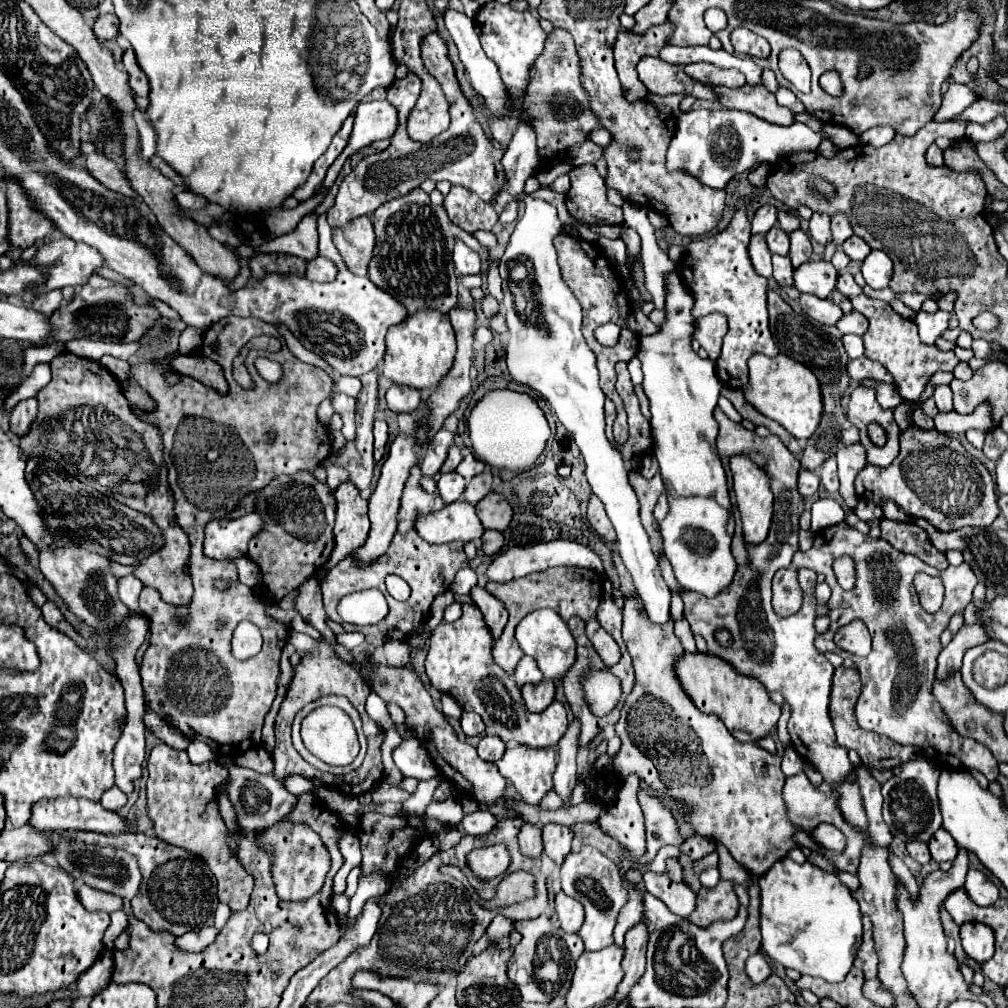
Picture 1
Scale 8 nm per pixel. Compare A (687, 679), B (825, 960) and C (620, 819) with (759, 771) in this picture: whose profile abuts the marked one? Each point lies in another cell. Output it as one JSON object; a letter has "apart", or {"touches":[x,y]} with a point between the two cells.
{"A":{"touches":[701,710]},"B":{"touches":[772,865]},"C":{"touches":[632,773]}}

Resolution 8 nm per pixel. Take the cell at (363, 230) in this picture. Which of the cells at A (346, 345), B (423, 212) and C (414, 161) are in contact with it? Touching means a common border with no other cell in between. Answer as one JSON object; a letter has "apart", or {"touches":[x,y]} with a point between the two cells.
{"A":{"touches":[343,259]},"B":{"touches":[374,245]},"C":{"touches":[351,220]}}

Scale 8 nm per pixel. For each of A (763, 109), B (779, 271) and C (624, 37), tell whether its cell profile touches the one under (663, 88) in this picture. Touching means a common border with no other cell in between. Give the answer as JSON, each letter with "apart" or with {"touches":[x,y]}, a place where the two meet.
{"A":{"touches":[716,94]},"B":"apart","C":{"touches":[637,72]}}

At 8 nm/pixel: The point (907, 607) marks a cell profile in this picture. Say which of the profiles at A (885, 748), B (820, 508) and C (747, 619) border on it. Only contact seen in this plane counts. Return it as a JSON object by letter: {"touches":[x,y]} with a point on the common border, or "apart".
{"A":{"touches":[877,732]},"B":{"touches":[830,526]},"C":{"touches":[798,584]}}

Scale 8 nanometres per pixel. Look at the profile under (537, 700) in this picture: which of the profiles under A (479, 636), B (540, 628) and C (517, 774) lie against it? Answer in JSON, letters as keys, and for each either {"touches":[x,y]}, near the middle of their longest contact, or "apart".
{"A":{"touches":[528,708]},"B":{"touches":[550,679]},"C":"apart"}

